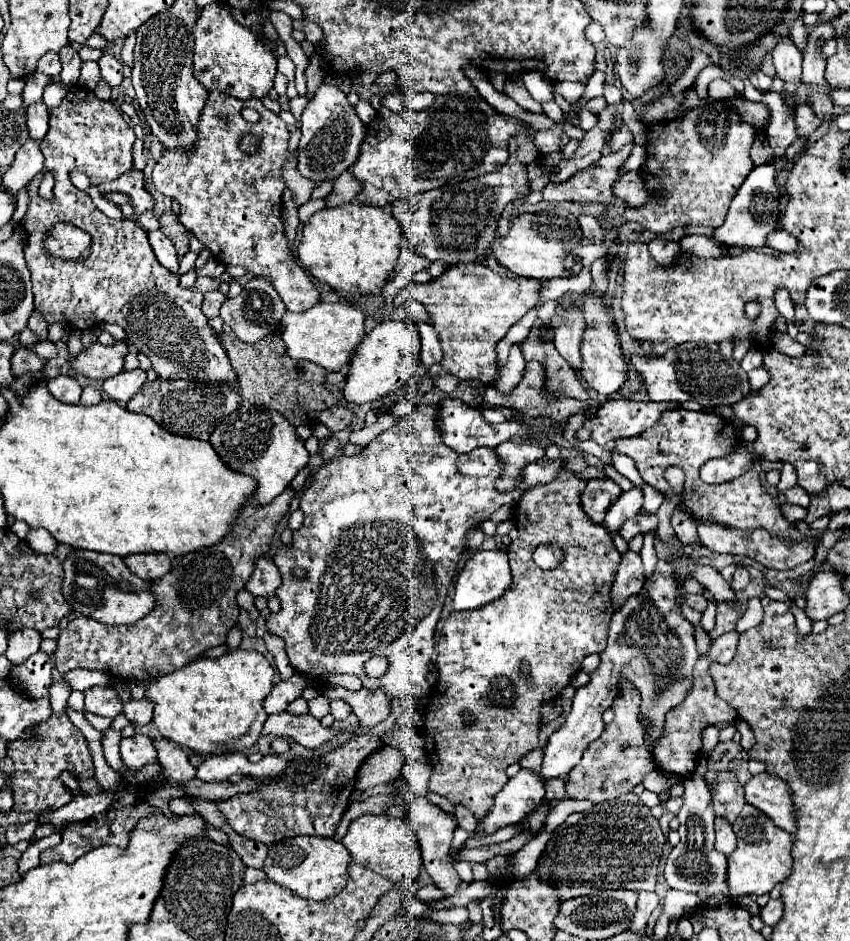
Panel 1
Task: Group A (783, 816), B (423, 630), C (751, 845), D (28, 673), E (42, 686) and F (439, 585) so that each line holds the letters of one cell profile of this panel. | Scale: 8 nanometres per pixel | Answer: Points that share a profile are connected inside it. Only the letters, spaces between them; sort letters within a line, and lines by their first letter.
A
B F
C
D E

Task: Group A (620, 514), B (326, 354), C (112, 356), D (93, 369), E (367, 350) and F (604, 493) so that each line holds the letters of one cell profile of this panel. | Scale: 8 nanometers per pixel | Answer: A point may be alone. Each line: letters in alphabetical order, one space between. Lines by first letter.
A
B
C D
E
F

